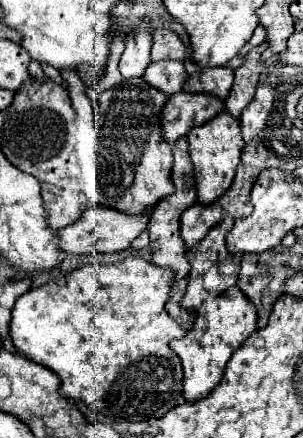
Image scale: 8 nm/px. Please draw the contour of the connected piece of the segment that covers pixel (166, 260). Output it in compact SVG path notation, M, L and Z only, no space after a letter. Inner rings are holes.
M180 137L174 145L174 165L172 165L172 183L176 187L176 191L164 199L160 199L156 203L156 209L152 209L152 221L148 223L148 233L150 233L150 249L152 249L152 263L158 267L168 267L174 269L176 273L176 281L186 277L190 271L190 265L184 257L184 241L180 235L180 217L184 213L184 209L188 209L190 205L196 203L196 183L192 177L192 161L190 161L190 153L188 153L188 141L186 137Z

